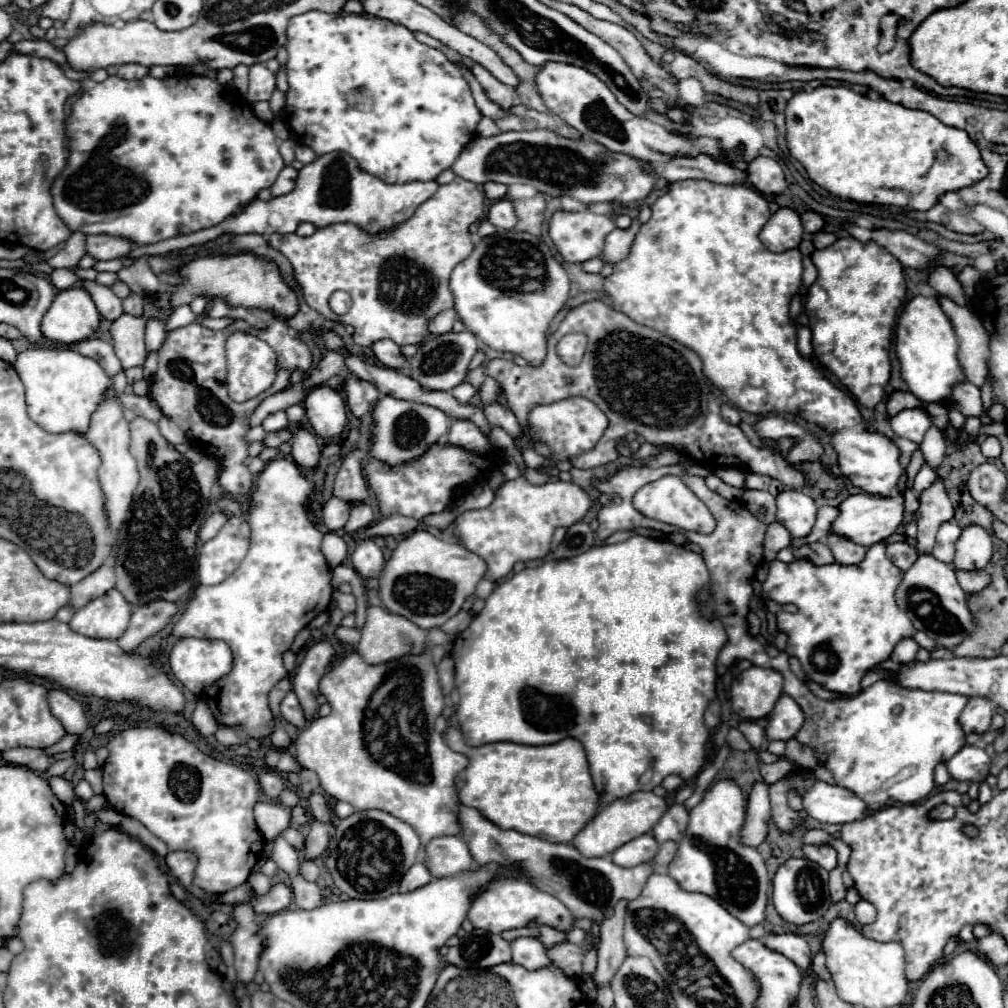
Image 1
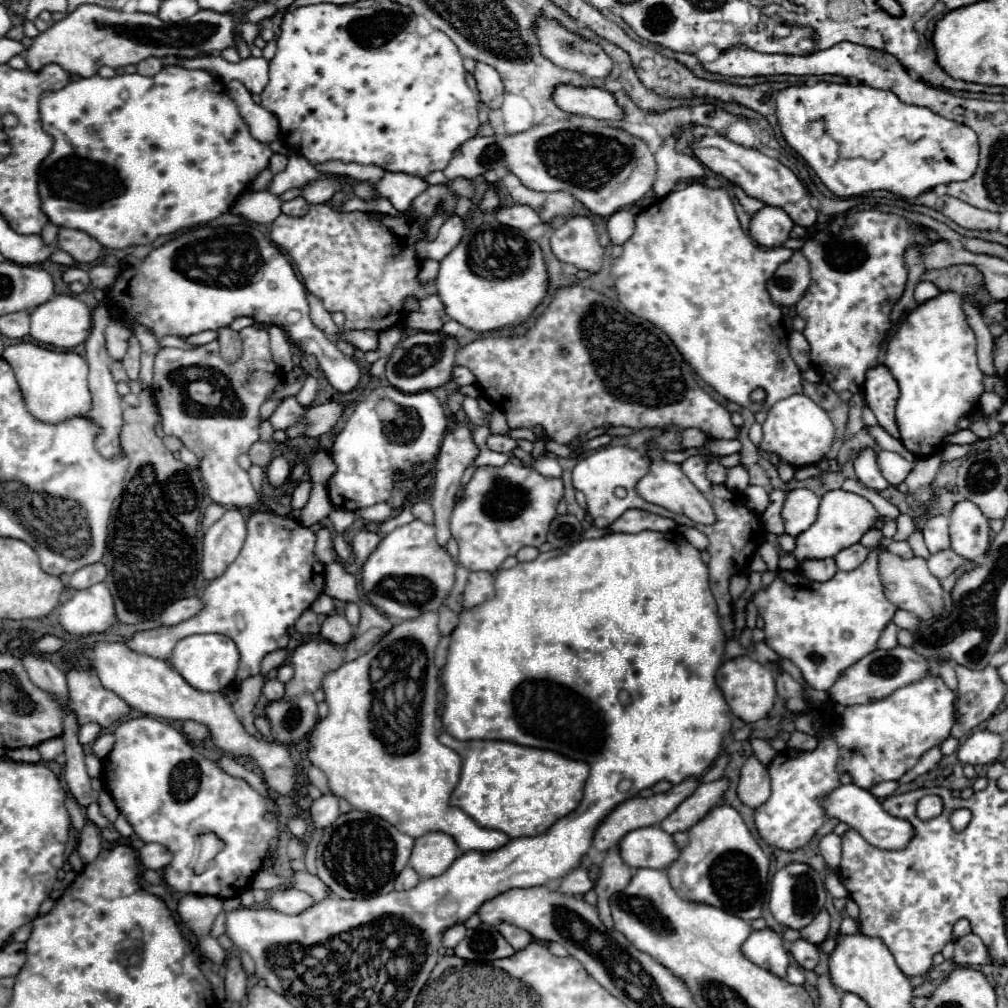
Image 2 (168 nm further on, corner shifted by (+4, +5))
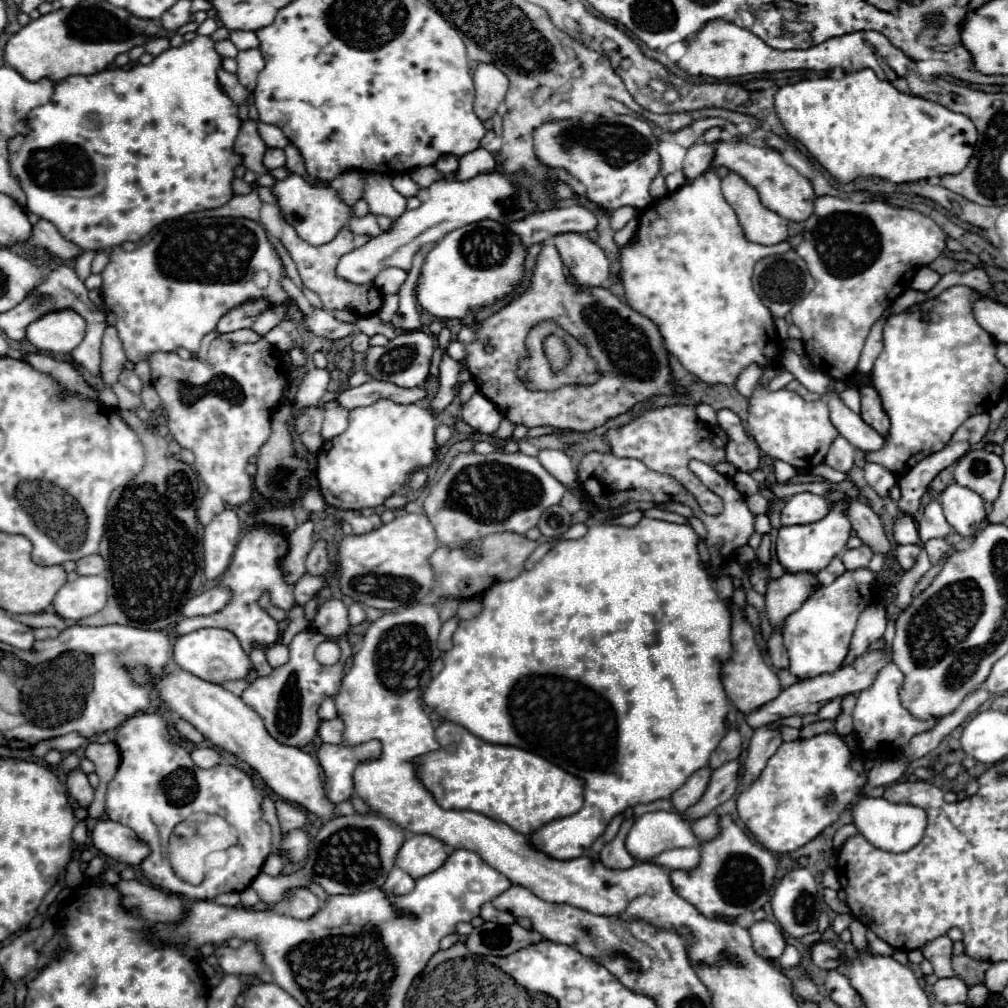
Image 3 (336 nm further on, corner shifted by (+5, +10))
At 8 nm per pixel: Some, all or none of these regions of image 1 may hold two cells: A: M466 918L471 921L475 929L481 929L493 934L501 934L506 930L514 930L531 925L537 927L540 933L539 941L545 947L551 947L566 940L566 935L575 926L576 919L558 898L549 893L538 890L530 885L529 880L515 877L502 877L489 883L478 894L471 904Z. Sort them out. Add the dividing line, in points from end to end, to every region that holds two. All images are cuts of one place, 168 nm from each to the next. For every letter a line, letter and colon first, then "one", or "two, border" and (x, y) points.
A: two, border (529, 924), (533, 922), (549, 925), (560, 930), (565, 935)

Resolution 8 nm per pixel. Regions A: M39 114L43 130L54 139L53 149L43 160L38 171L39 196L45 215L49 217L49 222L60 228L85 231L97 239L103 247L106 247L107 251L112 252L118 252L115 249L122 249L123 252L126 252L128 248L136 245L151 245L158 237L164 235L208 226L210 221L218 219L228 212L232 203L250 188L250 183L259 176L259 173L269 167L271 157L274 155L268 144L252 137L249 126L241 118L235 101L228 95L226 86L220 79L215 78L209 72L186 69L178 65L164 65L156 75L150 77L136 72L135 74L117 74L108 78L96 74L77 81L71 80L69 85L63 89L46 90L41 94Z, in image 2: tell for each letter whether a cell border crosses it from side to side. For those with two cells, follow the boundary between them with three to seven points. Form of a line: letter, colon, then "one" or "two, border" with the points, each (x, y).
A: one

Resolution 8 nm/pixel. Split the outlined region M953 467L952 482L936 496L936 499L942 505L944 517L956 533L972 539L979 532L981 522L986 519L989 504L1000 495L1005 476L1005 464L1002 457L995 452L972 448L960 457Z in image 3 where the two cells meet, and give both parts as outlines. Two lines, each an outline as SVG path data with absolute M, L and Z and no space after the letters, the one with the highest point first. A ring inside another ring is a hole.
M970 449L953 464L951 480L960 486L971 488L989 506L1000 495L1005 476L1002 457L985 449Z
M952 481L936 499L942 505L944 517L956 533L970 539L975 537L988 511L988 505L981 496L971 488Z

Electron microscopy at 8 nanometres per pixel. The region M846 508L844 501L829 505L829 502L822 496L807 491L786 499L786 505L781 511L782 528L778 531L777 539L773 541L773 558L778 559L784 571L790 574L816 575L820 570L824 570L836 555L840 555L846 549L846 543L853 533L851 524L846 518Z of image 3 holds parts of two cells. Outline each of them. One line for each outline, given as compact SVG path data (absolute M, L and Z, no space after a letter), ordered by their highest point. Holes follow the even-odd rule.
M800 492L786 499L781 511L782 526L804 525L818 522L830 512L831 505L822 496Z
M835 502L827 516L812 524L782 526L777 539L773 541L773 558L778 559L785 572L790 574L816 575L824 570L836 555L846 549L846 543L853 531L846 518L846 502Z

